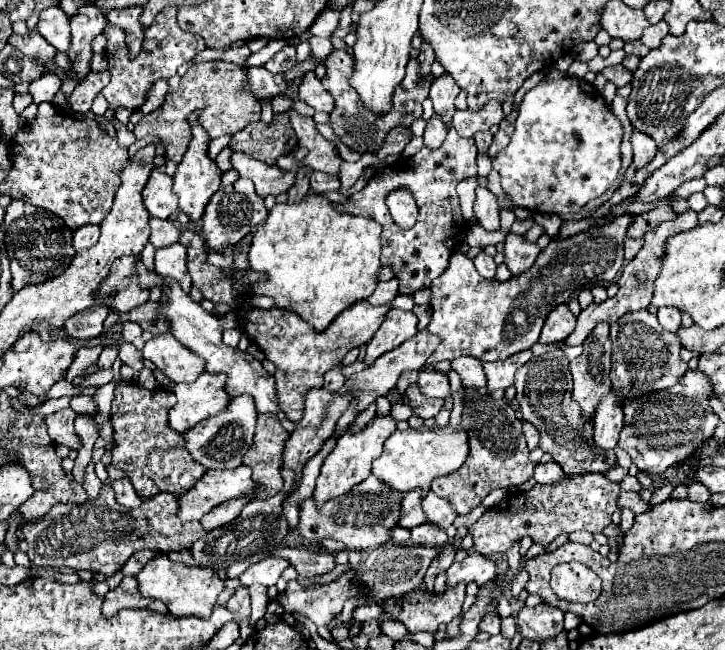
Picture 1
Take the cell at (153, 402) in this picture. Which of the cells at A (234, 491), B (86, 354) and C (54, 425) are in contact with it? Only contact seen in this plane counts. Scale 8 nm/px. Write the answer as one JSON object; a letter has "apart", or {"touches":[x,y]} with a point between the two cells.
{"A":{"touches":[194,485]},"B":"apart","C":"apart"}

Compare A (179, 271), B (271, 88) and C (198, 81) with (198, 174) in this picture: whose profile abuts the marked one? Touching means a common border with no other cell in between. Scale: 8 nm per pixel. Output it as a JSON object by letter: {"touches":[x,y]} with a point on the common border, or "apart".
{"A":"apart","B":"apart","C":{"touches":[191,132]}}

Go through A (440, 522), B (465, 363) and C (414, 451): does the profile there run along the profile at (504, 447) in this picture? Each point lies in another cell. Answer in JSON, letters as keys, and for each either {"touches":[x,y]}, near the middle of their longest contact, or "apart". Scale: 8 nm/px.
{"A":{"touches":[445,499]},"B":{"touches":[475,387]},"C":{"touches":[462,463]}}

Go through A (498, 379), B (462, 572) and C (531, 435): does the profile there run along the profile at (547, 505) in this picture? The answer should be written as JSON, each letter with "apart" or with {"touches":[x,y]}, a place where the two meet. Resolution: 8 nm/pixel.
{"A":"apart","B":{"touches":[481,554]},"C":"apart"}

